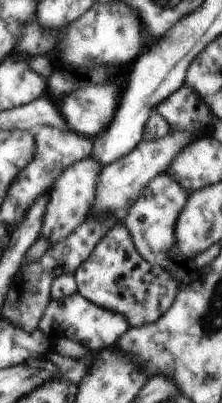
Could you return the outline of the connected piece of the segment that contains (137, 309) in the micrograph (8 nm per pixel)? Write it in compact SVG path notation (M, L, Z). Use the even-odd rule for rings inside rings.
M124 221L116 222L102 236L88 259L85 259L73 274L75 275L78 292L100 307L124 314L128 318L129 327L154 323L162 317L173 306L179 292L178 287L180 287L180 283L176 283L178 280L173 278L166 270L153 266L141 257L133 244L133 239Z

